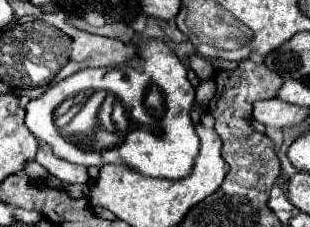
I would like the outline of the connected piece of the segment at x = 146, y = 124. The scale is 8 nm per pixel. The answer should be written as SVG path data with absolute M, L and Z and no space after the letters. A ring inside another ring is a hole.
M139 36L135 46L139 54L129 62L109 68L81 70L69 76L67 80L61 80L59 84L51 86L41 98L31 100L27 104L25 126L33 132L33 136L45 140L59 158L73 164L89 168L89 166L105 166L117 162L117 164L127 164L133 170L155 178L171 178L171 180L183 178L191 172L193 160L199 152L199 136L189 118L189 110L195 100L195 88L187 80L187 68L161 38ZM99 90L105 90L115 98L119 98L125 110L129 110L131 120L139 124L139 130L127 132L119 148L109 148L105 150L105 154L87 154L85 150L81 150L79 146L61 136L61 132L55 126L53 112L61 102L73 98L79 92L99 92Z

